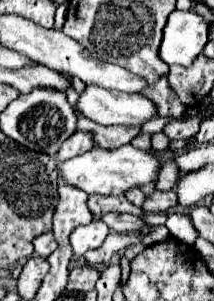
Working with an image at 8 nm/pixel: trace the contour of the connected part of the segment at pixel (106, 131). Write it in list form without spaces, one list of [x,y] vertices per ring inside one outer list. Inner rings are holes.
[[[71,90],[69,94],[69,102],[75,108],[75,116],[77,116],[77,130],[81,132],[91,132],[95,146],[99,148],[119,148],[123,144],[129,144],[137,134],[139,128],[129,128],[129,126],[101,126],[95,122],[89,122],[89,118],[85,118],[81,112],[77,112],[77,92]]]

